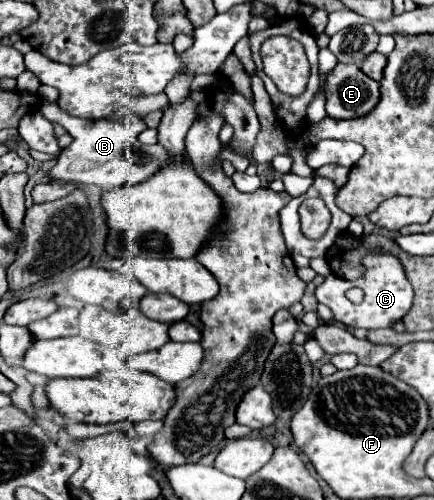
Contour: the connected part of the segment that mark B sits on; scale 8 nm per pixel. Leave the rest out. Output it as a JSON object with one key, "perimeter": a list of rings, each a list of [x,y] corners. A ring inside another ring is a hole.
{"perimeter":[[[46,103],[42,107],[42,115],[48,121],[62,125],[74,137],[74,141],[58,157],[56,165],[46,173],[50,179],[78,183],[78,185],[98,185],[100,189],[114,189],[120,185],[140,183],[152,177],[152,173],[156,173],[156,169],[166,165],[166,161],[170,159],[170,155],[164,149],[160,149],[160,145],[148,147],[138,141],[138,135],[146,129],[146,125],[134,113],[118,123],[112,123],[108,119],[84,121],[80,117],[72,117],[64,113],[64,109],[56,103]]]}

